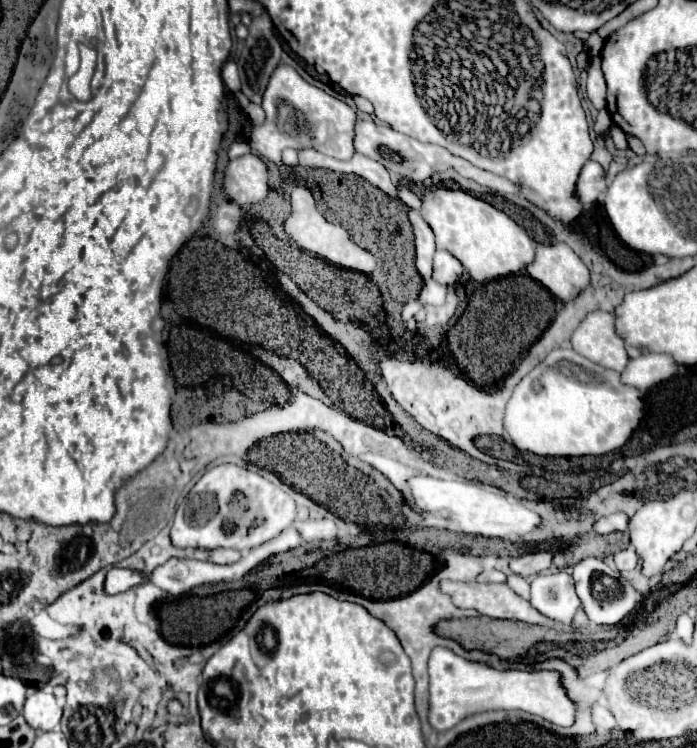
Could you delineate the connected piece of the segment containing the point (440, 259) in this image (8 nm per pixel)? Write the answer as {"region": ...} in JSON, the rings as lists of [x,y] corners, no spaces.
{"region":[[[436,251],[433,259],[433,278],[442,283],[454,283],[462,277],[464,267],[462,263],[446,251]]]}

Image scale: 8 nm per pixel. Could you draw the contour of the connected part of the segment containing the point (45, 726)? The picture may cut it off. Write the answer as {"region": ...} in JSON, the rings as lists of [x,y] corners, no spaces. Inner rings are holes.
{"region":[[[38,689],[32,693],[24,703],[24,719],[28,725],[36,731],[52,731],[60,725],[62,709],[56,701],[56,697],[44,689]]]}

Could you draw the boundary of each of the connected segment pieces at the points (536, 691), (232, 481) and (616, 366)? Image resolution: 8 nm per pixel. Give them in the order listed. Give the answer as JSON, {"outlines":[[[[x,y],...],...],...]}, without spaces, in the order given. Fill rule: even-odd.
{"outlines":[[[[436,647],[430,655],[430,713],[432,729],[446,731],[468,715],[496,709],[522,709],[544,717],[550,723],[568,727],[574,723],[574,703],[566,697],[556,671],[522,673],[522,671],[496,671],[482,663],[470,663],[456,657],[444,647]]],[[[238,465],[208,469],[178,505],[170,539],[174,547],[186,549],[254,549],[296,521],[296,503],[272,481]],[[216,499],[216,507],[214,507]]],[[[590,311],[570,337],[572,349],[604,369],[622,371],[626,367],[624,341],[614,333],[614,317],[606,311]]]]}

